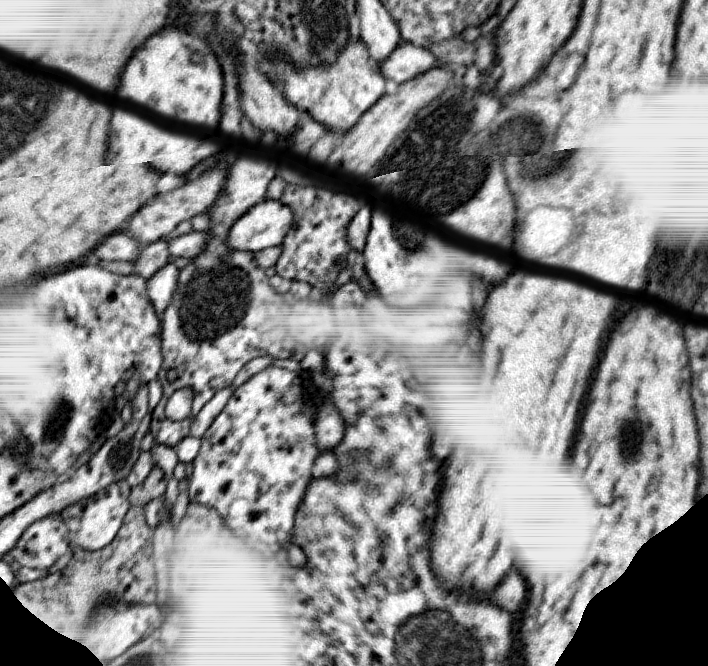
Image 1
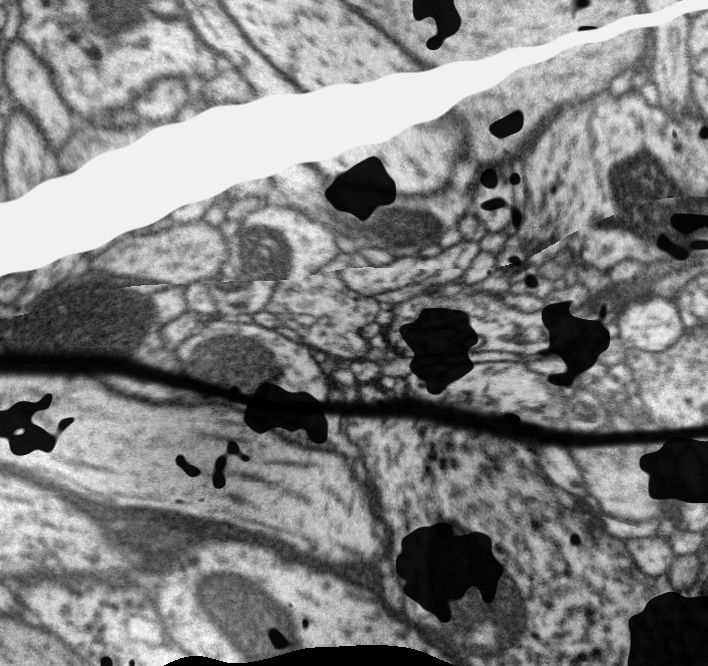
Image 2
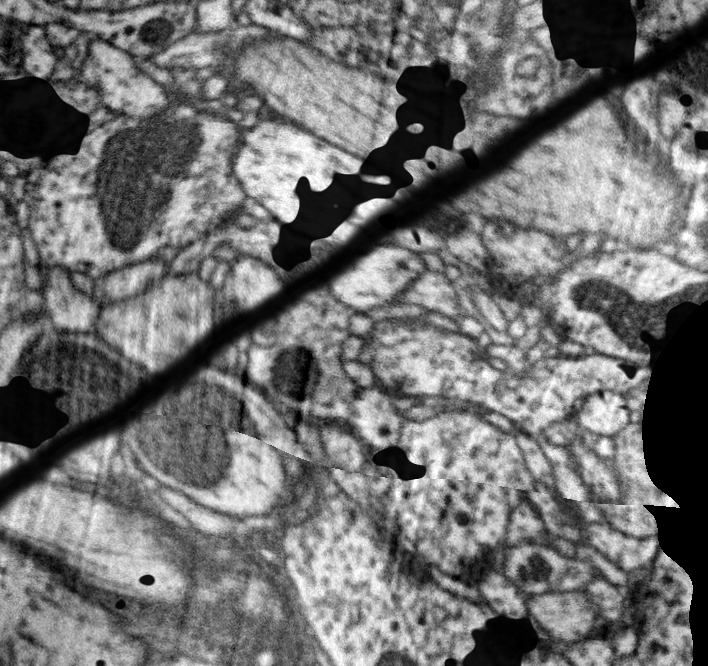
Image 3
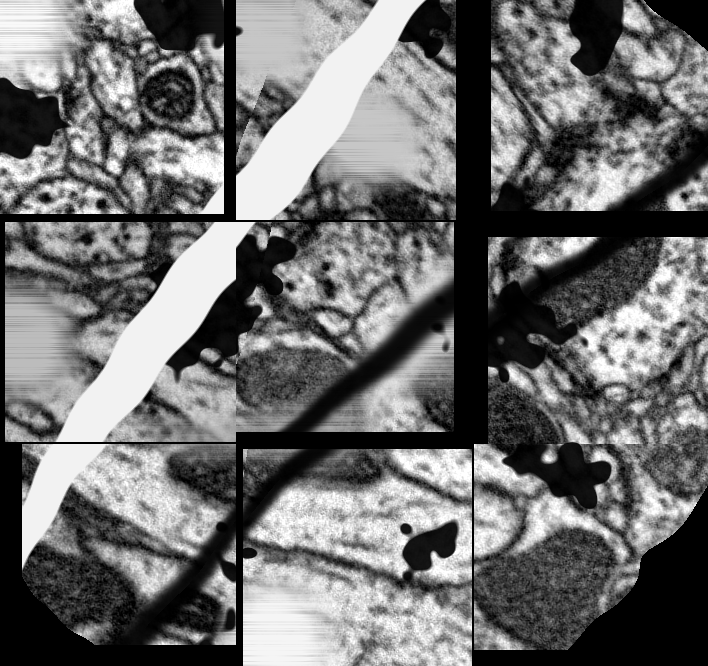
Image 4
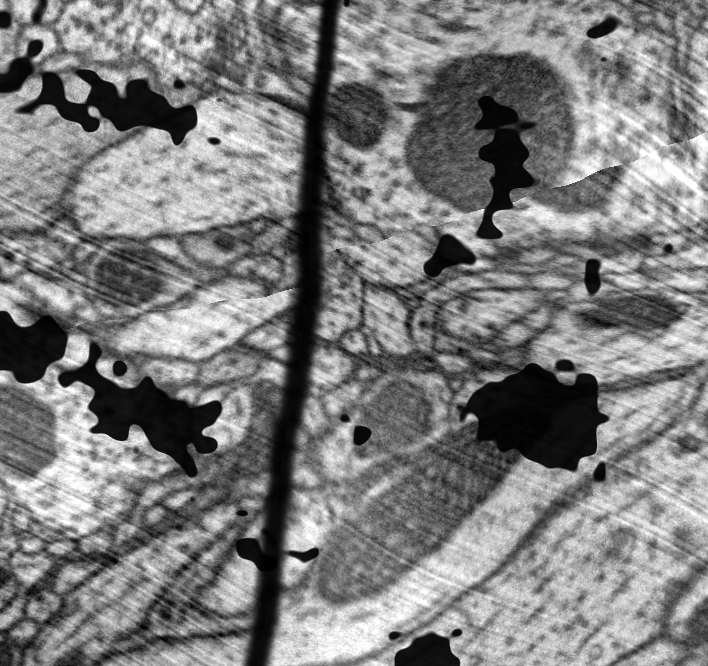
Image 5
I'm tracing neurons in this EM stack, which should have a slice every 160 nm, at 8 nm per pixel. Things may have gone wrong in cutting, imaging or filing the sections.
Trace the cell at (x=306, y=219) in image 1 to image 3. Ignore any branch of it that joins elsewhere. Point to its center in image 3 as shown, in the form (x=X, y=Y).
(x=303, y=371)

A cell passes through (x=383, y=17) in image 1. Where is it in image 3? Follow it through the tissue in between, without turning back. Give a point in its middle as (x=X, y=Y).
(x=63, y=304)

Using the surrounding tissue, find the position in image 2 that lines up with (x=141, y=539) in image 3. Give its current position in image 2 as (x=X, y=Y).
(x=195, y=438)

